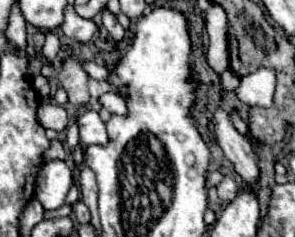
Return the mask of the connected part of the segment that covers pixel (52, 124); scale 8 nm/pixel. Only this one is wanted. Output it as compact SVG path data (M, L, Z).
M41 103L37 109L37 119L45 129L63 131L67 125L67 113L61 105L55 103Z

